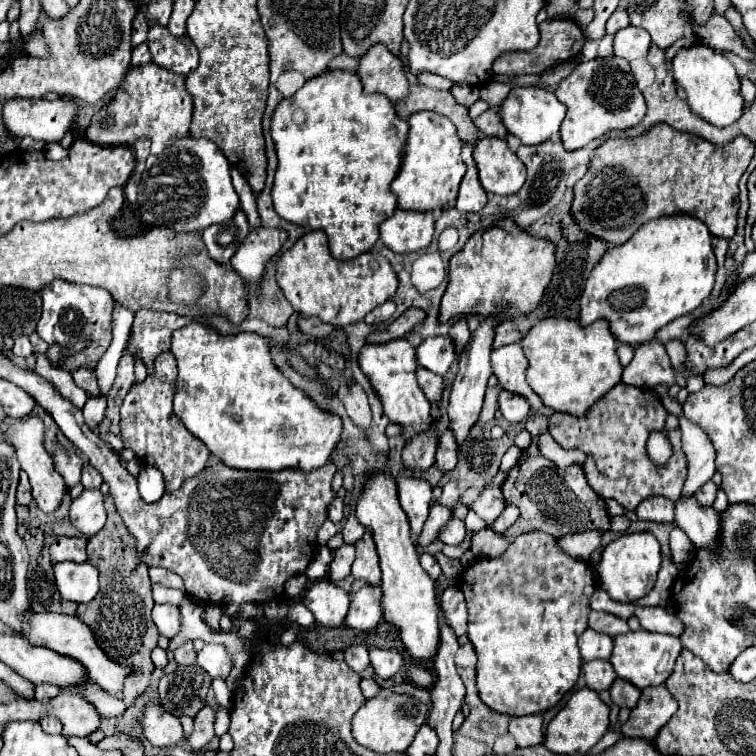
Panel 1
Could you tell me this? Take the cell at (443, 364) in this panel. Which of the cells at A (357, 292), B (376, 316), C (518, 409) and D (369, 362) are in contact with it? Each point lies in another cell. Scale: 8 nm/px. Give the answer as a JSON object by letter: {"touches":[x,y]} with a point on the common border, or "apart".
{"A":"apart","B":"apart","C":"apart","D":{"touches":[415,357]}}

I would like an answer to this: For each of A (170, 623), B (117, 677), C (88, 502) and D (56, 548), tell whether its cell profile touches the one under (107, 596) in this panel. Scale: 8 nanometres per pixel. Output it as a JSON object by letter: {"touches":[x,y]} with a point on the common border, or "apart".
{"A":{"touches":[153,621]},"B":{"touches":[105,652]},"C":{"touches":[105,520]},"D":{"touches":[86,550]}}

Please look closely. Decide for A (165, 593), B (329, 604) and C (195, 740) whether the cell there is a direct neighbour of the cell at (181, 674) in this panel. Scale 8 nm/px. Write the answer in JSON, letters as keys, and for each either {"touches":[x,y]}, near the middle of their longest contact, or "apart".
{"A":"apart","B":"apart","C":{"touches":[199,710]}}

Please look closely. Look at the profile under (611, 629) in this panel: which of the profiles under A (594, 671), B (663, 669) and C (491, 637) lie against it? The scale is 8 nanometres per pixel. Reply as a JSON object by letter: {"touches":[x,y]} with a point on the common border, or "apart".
{"A":"apart","B":{"touches":[621,633]},"C":{"touches":[587,617]}}

